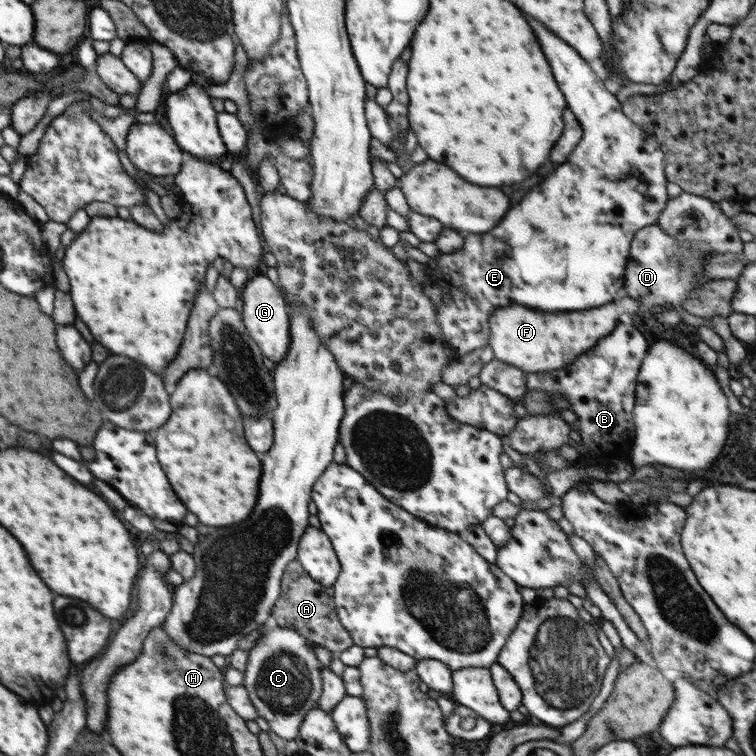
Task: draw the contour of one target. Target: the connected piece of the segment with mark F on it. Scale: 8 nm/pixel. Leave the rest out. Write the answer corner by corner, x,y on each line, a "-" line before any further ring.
629,296
604,304
600,308
584,310
584,312
540,312
524,306
497,308
489,320
489,345
492,347
494,359
514,364
527,373
543,373
556,368
564,368
574,362
576,356
591,349
600,338
608,336
617,325
620,314
630,314
632,318
641,313
639,304

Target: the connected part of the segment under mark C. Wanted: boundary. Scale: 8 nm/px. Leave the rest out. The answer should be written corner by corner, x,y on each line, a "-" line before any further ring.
270,623
262,627
260,634
247,652
243,687
248,691
257,716
264,718
280,738
294,740
306,713
317,708
323,691
323,664
313,649
315,643
290,628
280,628

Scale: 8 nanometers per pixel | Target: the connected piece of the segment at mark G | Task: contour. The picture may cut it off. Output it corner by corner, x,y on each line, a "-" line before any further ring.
263,272
250,279
239,290
239,309
248,334
254,339
262,354
274,364
278,364
288,352
291,338
289,336
289,319
283,292

